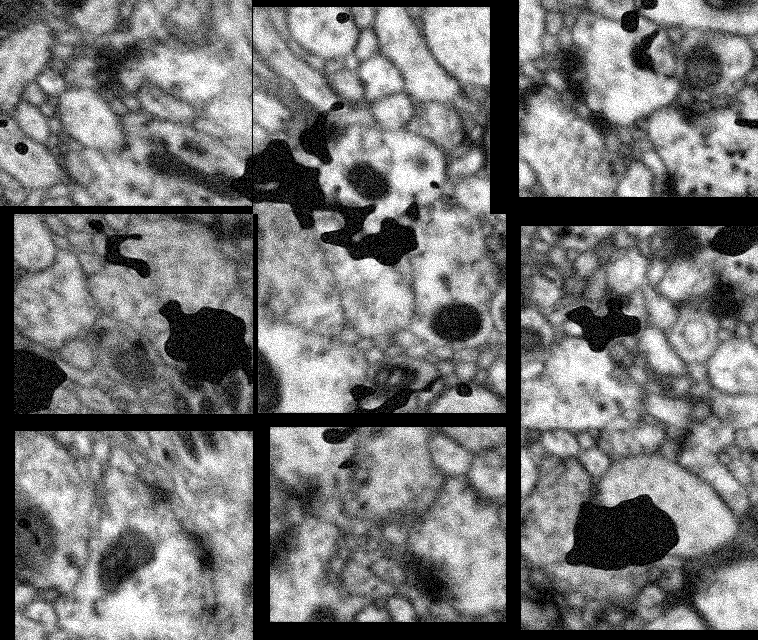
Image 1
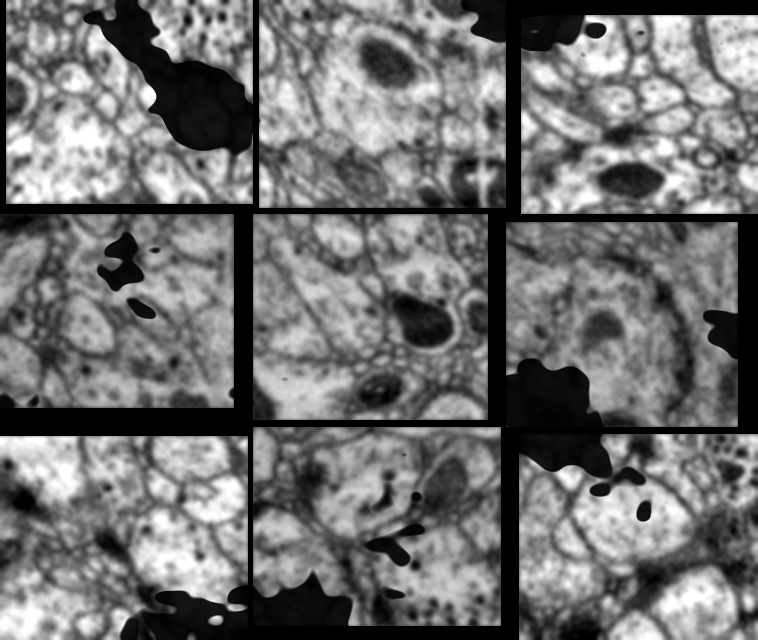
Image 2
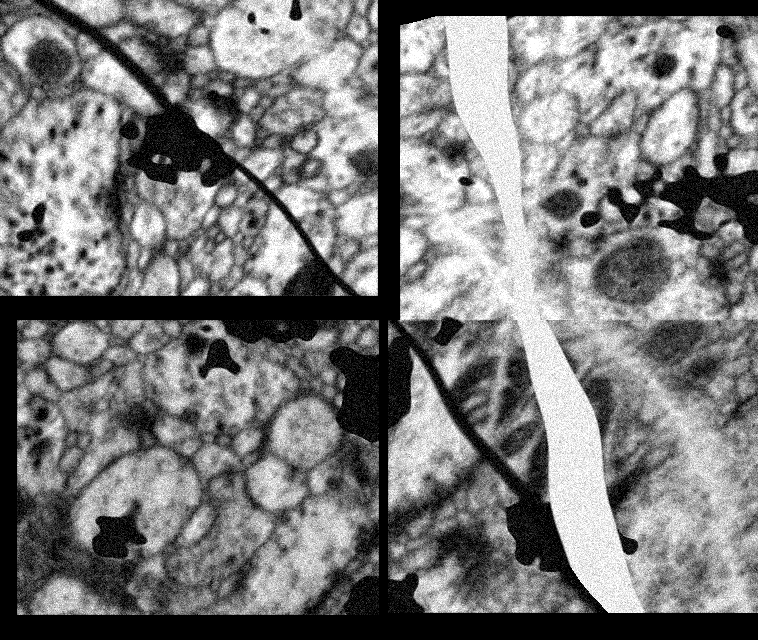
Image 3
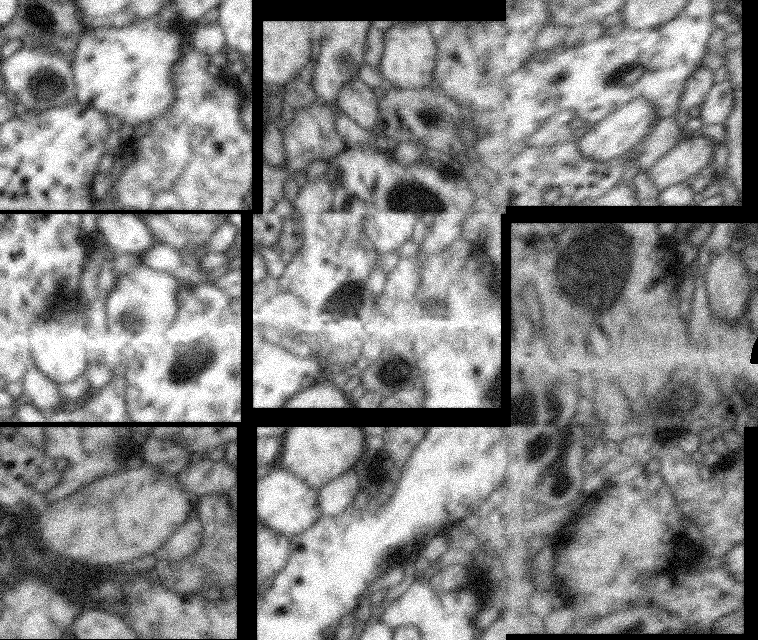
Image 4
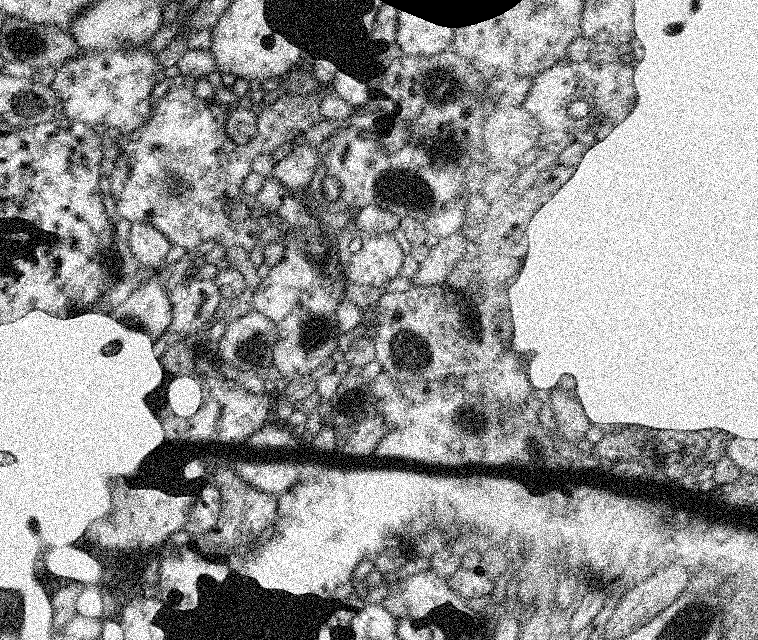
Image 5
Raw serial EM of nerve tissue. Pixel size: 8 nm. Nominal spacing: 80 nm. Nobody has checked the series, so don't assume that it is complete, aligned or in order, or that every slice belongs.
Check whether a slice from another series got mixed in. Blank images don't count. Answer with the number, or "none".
none

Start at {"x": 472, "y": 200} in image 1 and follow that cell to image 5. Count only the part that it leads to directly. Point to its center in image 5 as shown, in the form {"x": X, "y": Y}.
{"x": 297, "y": 169}

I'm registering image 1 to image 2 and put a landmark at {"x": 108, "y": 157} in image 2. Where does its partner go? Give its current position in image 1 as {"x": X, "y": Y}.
{"x": 628, "y": 401}

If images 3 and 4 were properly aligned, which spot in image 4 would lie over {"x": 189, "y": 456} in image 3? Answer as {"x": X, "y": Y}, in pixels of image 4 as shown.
{"x": 176, "y": 473}

